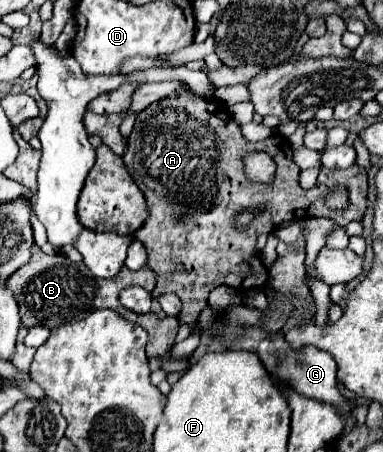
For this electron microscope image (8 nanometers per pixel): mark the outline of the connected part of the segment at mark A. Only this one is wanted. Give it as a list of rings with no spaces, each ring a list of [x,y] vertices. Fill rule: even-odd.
[[[181,93],[175,97],[165,97],[149,107],[145,107],[137,119],[135,127],[127,141],[127,153],[123,161],[131,171],[137,187],[143,191],[149,205],[147,223],[135,233],[139,241],[145,243],[149,251],[149,267],[157,273],[157,285],[153,293],[175,293],[183,309],[179,319],[183,323],[197,323],[199,311],[207,305],[209,293],[219,285],[229,285],[235,289],[251,289],[263,287],[269,279],[269,271],[263,265],[263,259],[255,247],[255,239],[261,233],[275,231],[281,223],[299,221],[303,217],[329,217],[337,225],[347,225],[349,221],[361,219],[367,209],[367,173],[361,167],[349,167],[347,171],[331,171],[321,167],[317,185],[313,187],[313,197],[309,191],[303,191],[299,185],[299,167],[293,163],[293,151],[289,147],[287,137],[271,135],[265,141],[251,143],[243,137],[241,127],[229,117],[221,115],[221,107],[213,105],[203,97],[191,97],[189,93]],[[247,151],[267,151],[277,163],[277,177],[269,185],[251,185],[241,169],[241,159]],[[335,189],[349,191],[349,209],[331,211],[327,207],[327,197]],[[241,213],[251,213],[253,219],[245,229],[237,227],[237,217]]]

